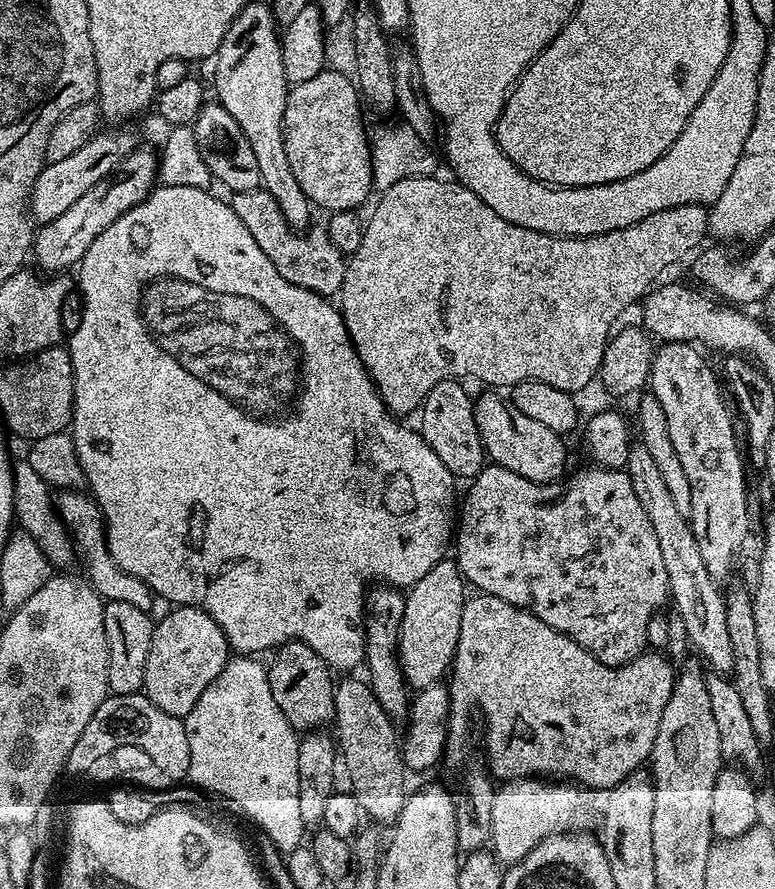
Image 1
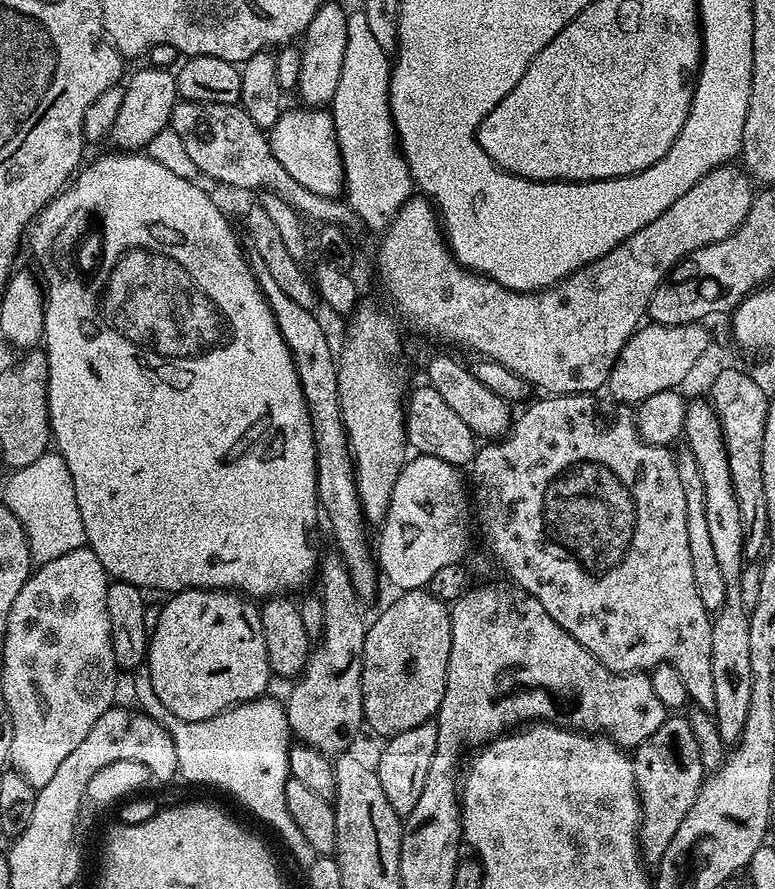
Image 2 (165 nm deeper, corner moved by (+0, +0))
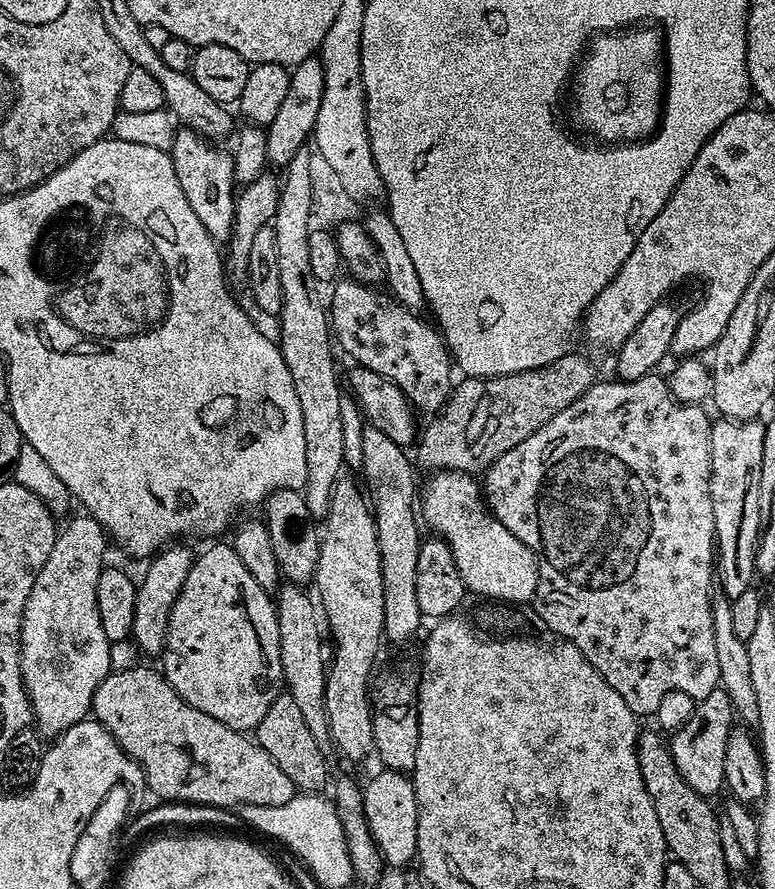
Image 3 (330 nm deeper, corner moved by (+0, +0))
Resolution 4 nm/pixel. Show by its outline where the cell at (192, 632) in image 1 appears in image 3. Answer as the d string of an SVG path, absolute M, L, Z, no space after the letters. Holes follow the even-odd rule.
M220 542L209 543L212 545L201 556L199 553L193 559L190 574L186 576L186 582L182 584L182 590L170 610L166 642L164 643L163 653L158 660L158 668L159 671L164 673L166 682L170 682L170 686L174 686L177 694L186 702L190 702L190 706L194 706L194 710L202 710L202 714L210 714L210 718L218 718L218 722L230 726L234 731L248 734L258 726L258 722L262 722L262 718L266 718L266 710L270 710L272 703L282 694L282 684L280 681L282 676L280 671L280 635L278 634L276 606L269 592L262 590L262 586L258 586L258 582L254 582L253 576L250 575L250 570L246 570L246 562L242 562L242 558L238 558L238 554L232 548L231 543L216 543Z

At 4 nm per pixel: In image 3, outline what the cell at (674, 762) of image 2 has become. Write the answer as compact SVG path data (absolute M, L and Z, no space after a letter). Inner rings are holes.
M718 687L706 699L697 703L694 714L679 730L671 733L670 749L674 764L682 778L702 797L712 798L719 788L725 787L726 742L733 727L732 703L723 688Z

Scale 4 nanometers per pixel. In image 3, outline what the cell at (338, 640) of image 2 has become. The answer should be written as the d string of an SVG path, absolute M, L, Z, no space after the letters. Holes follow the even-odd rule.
M305 150L294 154L294 158L290 158L290 162L283 169L282 183L280 185L280 197L278 198L278 210L276 216L272 219L271 227L274 230L274 242L278 250L278 278L282 281L282 310L278 317L280 323L280 336L278 335L278 343L280 346L280 353L286 362L286 366L290 370L290 378L294 382L294 394L298 394L298 406L302 406L302 430L306 430L306 482L304 483L302 493L305 498L306 507L314 518L323 518L328 515L328 507L330 506L330 498L332 491L336 485L337 480L341 479L342 473L345 471L346 465L344 463L344 447L342 446L342 414L340 414L340 398L342 395L342 382L336 378L336 360L332 357L332 348L334 352L334 337L330 327L330 316L326 311L326 304L320 301L321 289L318 287L318 281L314 278L314 270L310 270L310 253L308 248L308 233L310 231L310 210L311 210L311 188L309 177L309 163L311 151Z

